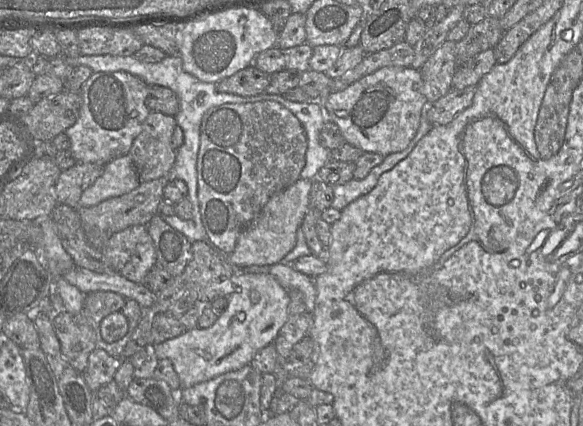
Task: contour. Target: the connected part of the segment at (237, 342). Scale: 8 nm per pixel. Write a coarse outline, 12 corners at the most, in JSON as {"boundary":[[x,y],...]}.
{"boundary":[[234,273],[208,328],[154,346],[181,389],[241,369],[273,344],[289,291]]}

